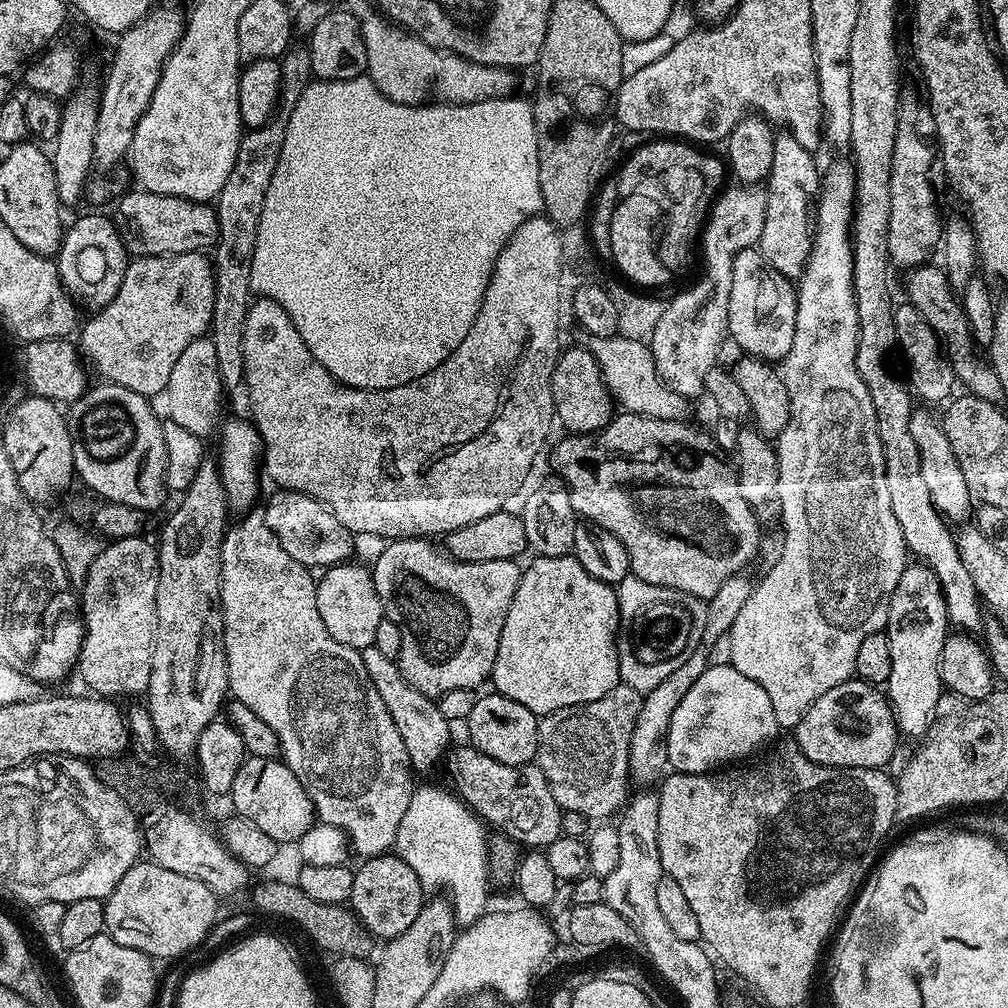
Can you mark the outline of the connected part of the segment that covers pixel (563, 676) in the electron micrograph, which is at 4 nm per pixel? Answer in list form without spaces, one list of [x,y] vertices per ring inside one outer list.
[[[537,555],[534,560],[529,568],[521,571],[518,590],[514,590],[514,602],[510,602],[510,614],[506,614],[506,622],[502,626],[490,684],[501,696],[514,698],[514,702],[526,706],[526,710],[539,718],[566,706],[594,702],[620,685],[620,663],[616,653],[620,597],[613,585],[589,574],[575,555]]]

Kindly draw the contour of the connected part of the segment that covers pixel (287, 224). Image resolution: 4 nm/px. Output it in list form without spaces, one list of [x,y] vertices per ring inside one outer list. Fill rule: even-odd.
[[[367,75],[349,80],[316,80],[304,85],[302,94],[298,102],[287,113],[288,120],[284,124],[284,141],[282,142],[282,154],[278,158],[278,166],[274,166],[274,178],[270,178],[270,190],[266,190],[266,202],[262,202],[262,218],[258,222],[258,238],[254,242],[254,258],[252,259],[252,269],[250,270],[250,286],[257,297],[267,298],[278,302],[286,310],[286,314],[294,322],[294,326],[302,334],[306,346],[312,351],[312,356],[335,380],[341,384],[347,384],[350,388],[366,388],[375,390],[377,388],[393,388],[402,386],[430,370],[434,366],[441,364],[450,353],[456,349],[466,338],[470,326],[480,309],[480,303],[484,300],[484,295],[488,289],[488,283],[492,277],[492,271],[496,265],[498,254],[506,246],[506,242],[526,222],[530,217],[537,215],[544,207],[542,190],[538,182],[538,134],[536,133],[536,113],[533,105],[524,100],[519,100],[519,95],[499,96],[489,100],[479,100],[469,104],[399,104],[374,86],[374,82],[369,80]]]

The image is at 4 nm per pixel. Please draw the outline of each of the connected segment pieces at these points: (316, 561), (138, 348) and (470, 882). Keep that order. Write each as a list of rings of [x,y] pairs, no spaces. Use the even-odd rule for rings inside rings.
[[[276,490],[276,493],[269,498],[268,505],[263,505],[262,511],[266,526],[270,526],[270,530],[274,530],[274,534],[278,538],[278,542],[282,542],[282,550],[286,550],[286,554],[290,554],[290,558],[294,558],[305,568],[309,570],[317,570],[316,568],[327,570],[335,568],[337,564],[343,564],[353,559],[352,540],[354,540],[354,533],[346,526],[342,526],[342,522],[338,517],[321,500],[307,496],[305,492]]]
[[[187,252],[173,256],[137,256],[129,263],[118,294],[78,332],[78,344],[87,363],[92,363],[105,381],[121,384],[149,398],[164,389],[174,362],[178,362],[178,354],[182,354],[190,342],[205,335],[212,323],[216,273],[213,261],[206,257],[204,252]]]
[[[432,784],[413,791],[410,806],[406,806],[406,814],[402,814],[402,823],[398,825],[394,852],[406,862],[406,866],[410,866],[410,870],[414,870],[414,874],[418,874],[418,882],[425,893],[443,893],[452,906],[457,925],[467,926],[484,915],[489,907],[490,840],[487,835],[484,837],[486,828],[476,813],[463,800],[448,792]]]

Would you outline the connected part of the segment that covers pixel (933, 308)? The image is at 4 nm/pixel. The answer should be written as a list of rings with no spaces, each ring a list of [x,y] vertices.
[[[927,262],[911,269],[905,276],[908,276],[904,280],[904,292],[908,295],[905,296],[907,303],[915,306],[918,314],[922,314],[922,318],[926,318],[926,322],[930,322],[930,326],[940,337],[948,362],[956,372],[957,381],[963,387],[965,384],[968,387],[965,389],[973,396],[993,402],[999,401],[998,398],[1001,399],[1002,393],[998,374],[983,359],[980,361],[975,356],[978,348],[973,341],[972,331],[968,325],[963,305],[953,289],[952,283],[946,278],[944,271],[937,268],[935,263]]]

